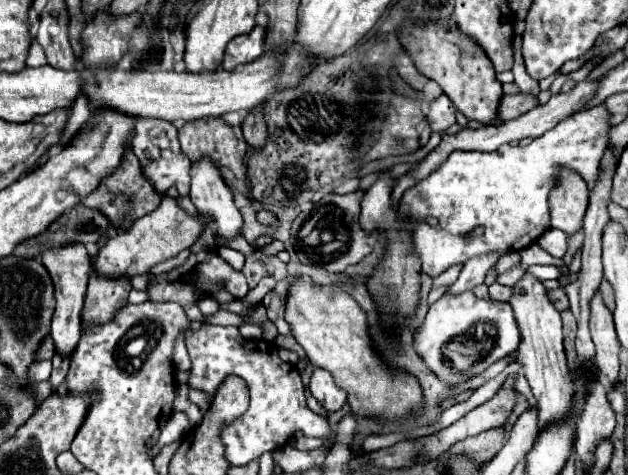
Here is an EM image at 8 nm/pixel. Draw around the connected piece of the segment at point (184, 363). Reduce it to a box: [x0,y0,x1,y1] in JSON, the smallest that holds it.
[174,333,190,371]

